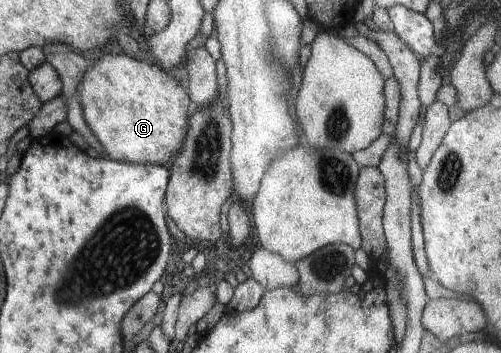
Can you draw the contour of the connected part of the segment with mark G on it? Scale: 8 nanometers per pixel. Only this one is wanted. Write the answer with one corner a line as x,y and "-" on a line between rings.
104,54
94,61
92,67
86,68
78,83
77,93
88,129
98,139
104,153
111,160
168,167
173,156
180,151
184,135
188,131
189,95
185,84
172,79
168,70
163,70
148,61
137,61
127,54

